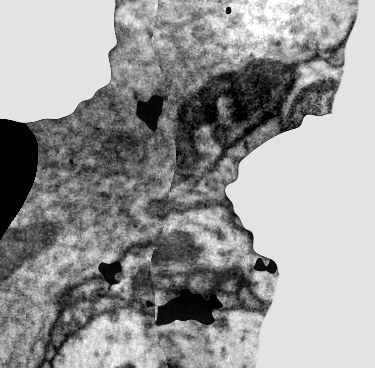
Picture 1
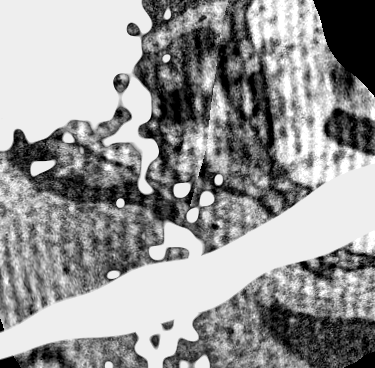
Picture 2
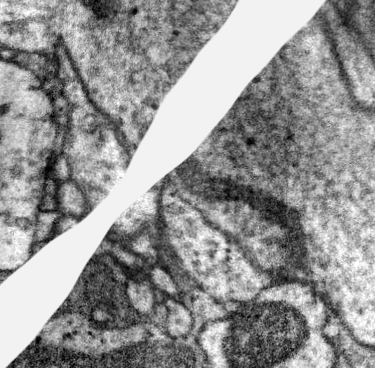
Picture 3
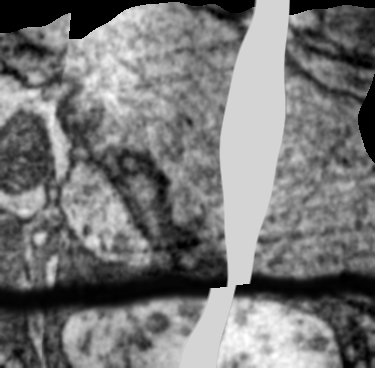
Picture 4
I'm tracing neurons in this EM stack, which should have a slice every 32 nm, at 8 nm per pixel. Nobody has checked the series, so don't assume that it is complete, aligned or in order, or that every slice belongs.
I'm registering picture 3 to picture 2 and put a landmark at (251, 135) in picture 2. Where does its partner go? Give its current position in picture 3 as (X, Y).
(72, 166)

